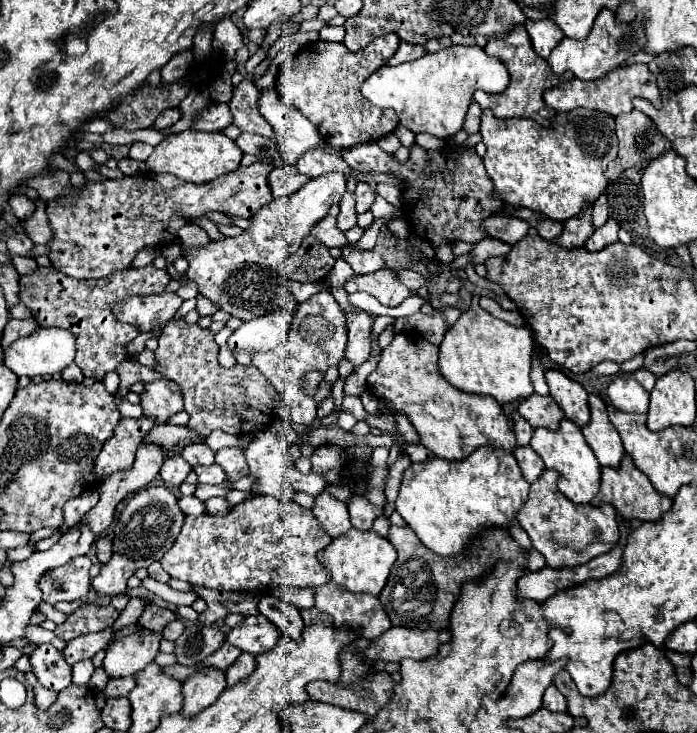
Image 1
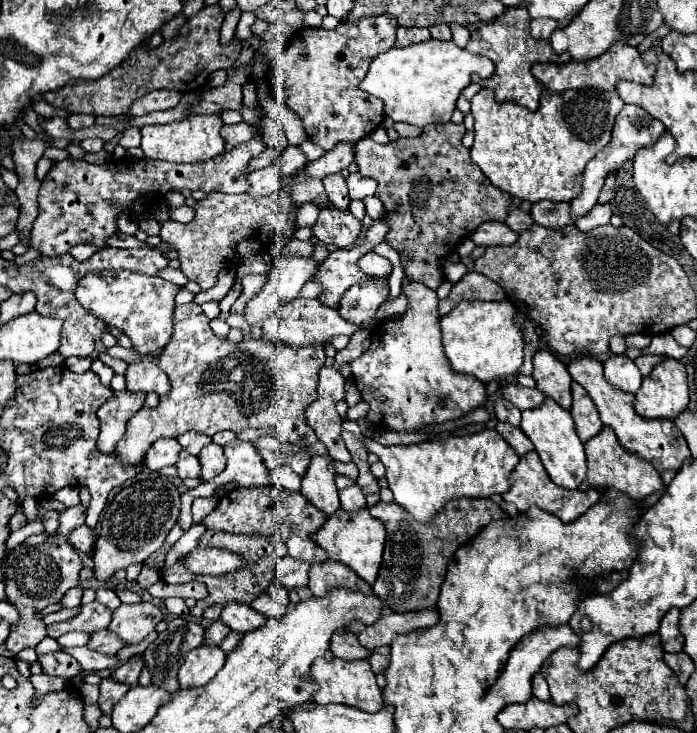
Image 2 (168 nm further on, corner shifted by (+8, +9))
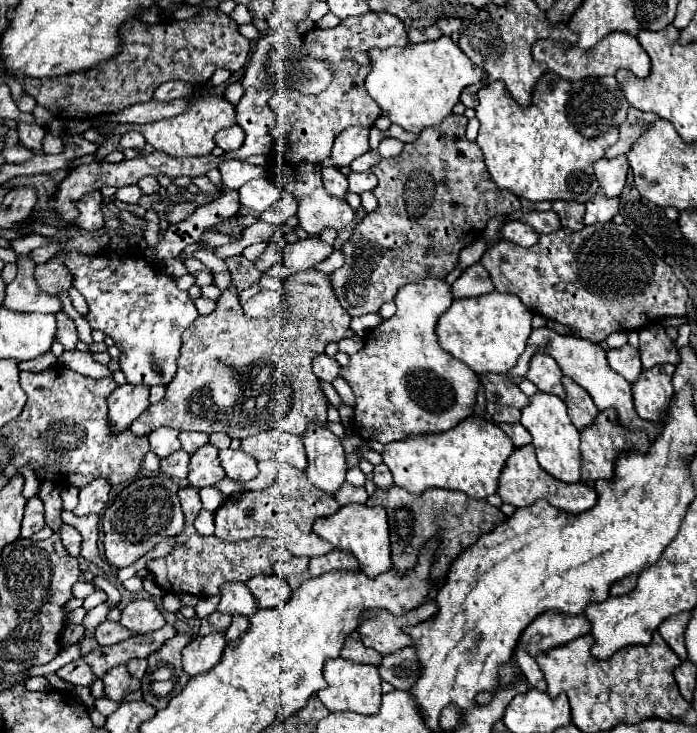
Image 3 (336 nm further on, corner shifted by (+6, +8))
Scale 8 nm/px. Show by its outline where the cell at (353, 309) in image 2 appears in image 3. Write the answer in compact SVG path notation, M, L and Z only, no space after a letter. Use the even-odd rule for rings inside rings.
M449 115L443 123L423 129L423 133L413 143L407 143L397 157L381 159L371 167L371 173L379 179L373 189L379 207L373 213L367 213L367 217L357 225L351 239L343 245L345 265L331 275L335 295L351 317L377 313L379 307L385 301L391 301L405 283L419 283L427 277L445 279L445 275L457 267L459 251L481 237L489 219L497 215L513 215L521 209L521 203L513 193L499 191L493 185L485 169L481 149L467 141L465 127L465 115Z

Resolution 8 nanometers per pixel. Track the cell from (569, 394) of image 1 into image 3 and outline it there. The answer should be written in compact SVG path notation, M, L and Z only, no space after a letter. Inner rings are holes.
M541 353L533 355L531 363L529 363L529 371L527 371L525 377L529 381L533 381L539 391L557 395L559 399L565 397L565 389L563 389L563 383L561 383L563 373L561 373L557 361L551 355L541 355Z

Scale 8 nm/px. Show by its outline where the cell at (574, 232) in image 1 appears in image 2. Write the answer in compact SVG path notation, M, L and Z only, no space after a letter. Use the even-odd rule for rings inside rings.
M625 104L625 108L619 112L617 122L613 126L613 138L611 138L611 142L601 152L597 152L597 156L587 164L587 168L583 172L583 192L579 194L579 198L575 198L571 202L571 216L577 220L579 216L587 214L597 204L597 196L601 192L601 186L603 186L607 174L617 172L625 160L633 158L639 148L645 148L645 146L653 144L663 132L665 132L665 126L659 120L655 120L653 116L649 116L643 108L639 108L639 106L627 106Z

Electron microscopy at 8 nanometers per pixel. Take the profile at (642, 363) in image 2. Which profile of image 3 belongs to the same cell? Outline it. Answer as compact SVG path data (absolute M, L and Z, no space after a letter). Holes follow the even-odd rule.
M651 325L639 331L639 353L641 353L641 363L643 369L651 369L661 363L671 363L677 365L679 353L675 349L675 343L667 337L663 325Z

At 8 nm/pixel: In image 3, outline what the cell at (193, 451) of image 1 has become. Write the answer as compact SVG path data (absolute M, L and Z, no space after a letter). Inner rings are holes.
M181 431L179 439L181 439L183 451L187 451L189 455L195 453L205 443L209 443L209 435L205 435L205 433L193 433L193 431Z

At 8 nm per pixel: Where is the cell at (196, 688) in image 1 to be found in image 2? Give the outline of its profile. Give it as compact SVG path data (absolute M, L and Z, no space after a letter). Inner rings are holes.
M201 644L199 648L187 652L183 666L179 668L181 688L199 688L205 686L225 664L225 652L215 646Z

